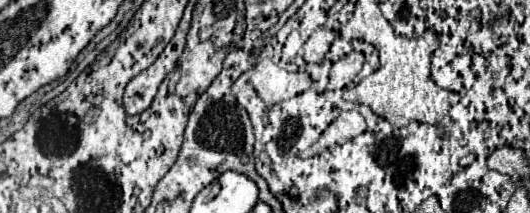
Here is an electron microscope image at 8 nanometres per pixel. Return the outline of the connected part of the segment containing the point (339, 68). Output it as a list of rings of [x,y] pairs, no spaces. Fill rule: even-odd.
[[[346,55],[332,65],[328,91],[343,89],[361,71],[365,59]]]

